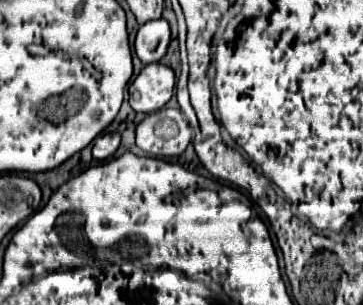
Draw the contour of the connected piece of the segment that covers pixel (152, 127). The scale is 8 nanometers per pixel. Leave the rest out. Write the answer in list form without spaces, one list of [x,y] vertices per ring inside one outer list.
[[[158,109],[136,127],[136,145],[154,157],[178,157],[192,141],[192,129],[180,109]]]

